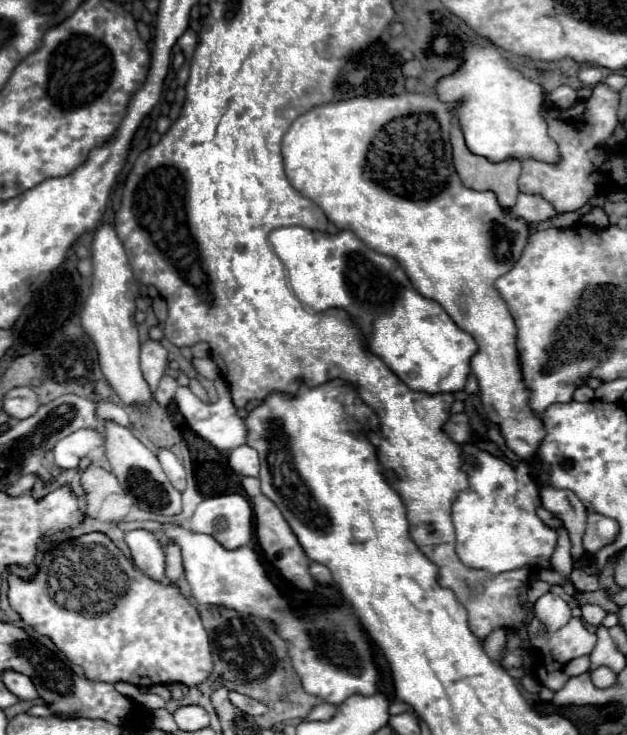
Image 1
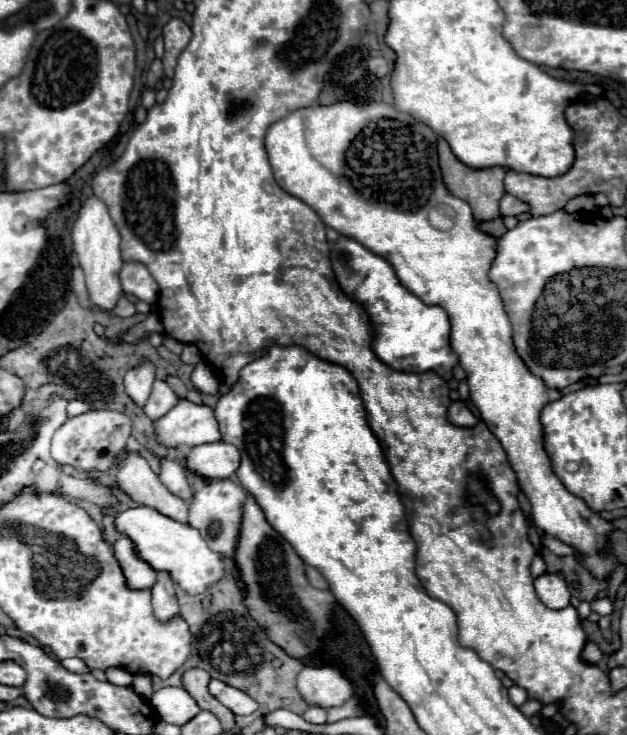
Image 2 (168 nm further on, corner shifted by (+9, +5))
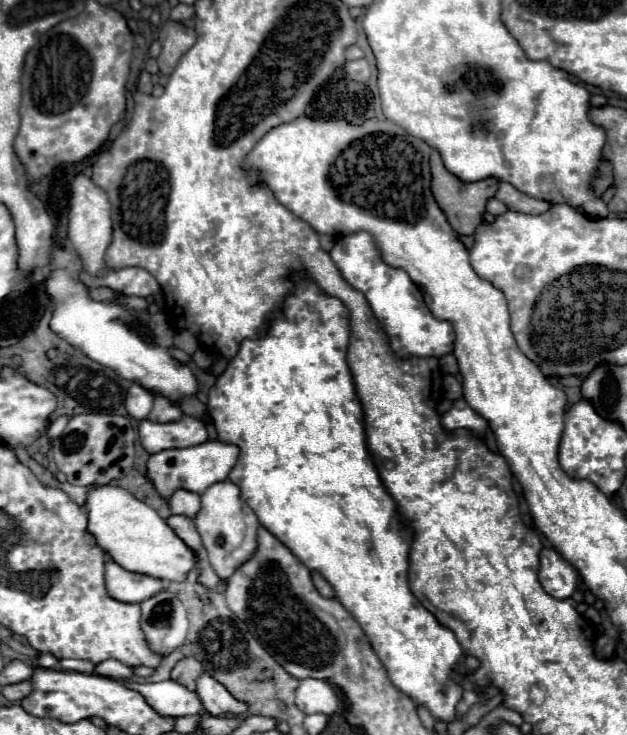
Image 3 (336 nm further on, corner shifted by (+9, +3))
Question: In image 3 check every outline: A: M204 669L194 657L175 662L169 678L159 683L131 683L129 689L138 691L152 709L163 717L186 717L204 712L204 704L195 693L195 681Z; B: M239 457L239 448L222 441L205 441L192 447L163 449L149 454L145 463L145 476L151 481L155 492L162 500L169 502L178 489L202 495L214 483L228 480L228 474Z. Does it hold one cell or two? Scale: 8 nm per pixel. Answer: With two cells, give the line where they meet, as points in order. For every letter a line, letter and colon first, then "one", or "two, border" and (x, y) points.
A: two, border (169, 678), (182, 684), (194, 691)
B: one

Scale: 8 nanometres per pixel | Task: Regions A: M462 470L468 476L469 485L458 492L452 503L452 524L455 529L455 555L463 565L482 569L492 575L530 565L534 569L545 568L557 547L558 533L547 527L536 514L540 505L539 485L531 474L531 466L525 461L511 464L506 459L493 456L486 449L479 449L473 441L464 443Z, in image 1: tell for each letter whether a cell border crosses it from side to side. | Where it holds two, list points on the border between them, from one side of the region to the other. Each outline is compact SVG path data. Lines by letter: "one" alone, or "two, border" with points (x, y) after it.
A: one

